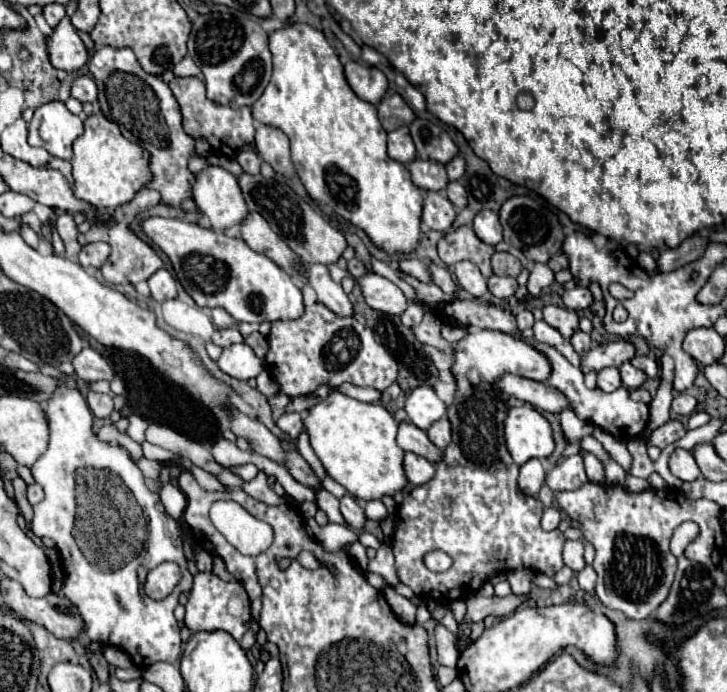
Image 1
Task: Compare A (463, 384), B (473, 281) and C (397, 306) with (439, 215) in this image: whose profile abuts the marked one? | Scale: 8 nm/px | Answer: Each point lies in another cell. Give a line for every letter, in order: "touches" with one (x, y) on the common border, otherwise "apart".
A: apart
B: apart
C: apart

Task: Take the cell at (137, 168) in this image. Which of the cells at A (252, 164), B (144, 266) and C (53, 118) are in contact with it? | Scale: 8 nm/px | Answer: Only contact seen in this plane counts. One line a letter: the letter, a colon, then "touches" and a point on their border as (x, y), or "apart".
A: apart
B: touches (130, 200)
C: touches (77, 137)

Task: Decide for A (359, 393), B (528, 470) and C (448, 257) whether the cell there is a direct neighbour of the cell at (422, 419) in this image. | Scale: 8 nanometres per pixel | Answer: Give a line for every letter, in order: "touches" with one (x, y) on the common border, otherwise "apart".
A: apart
B: apart
C: apart

